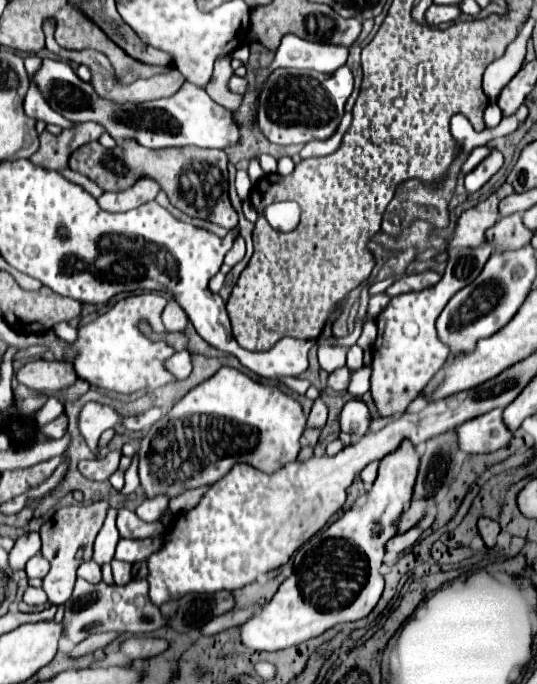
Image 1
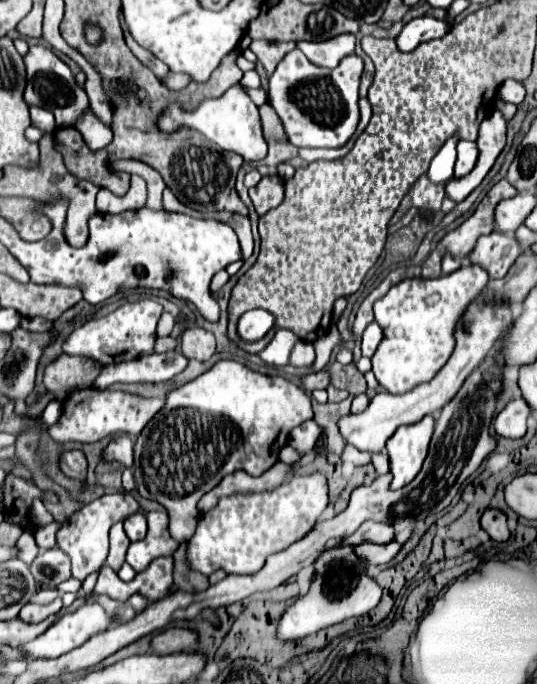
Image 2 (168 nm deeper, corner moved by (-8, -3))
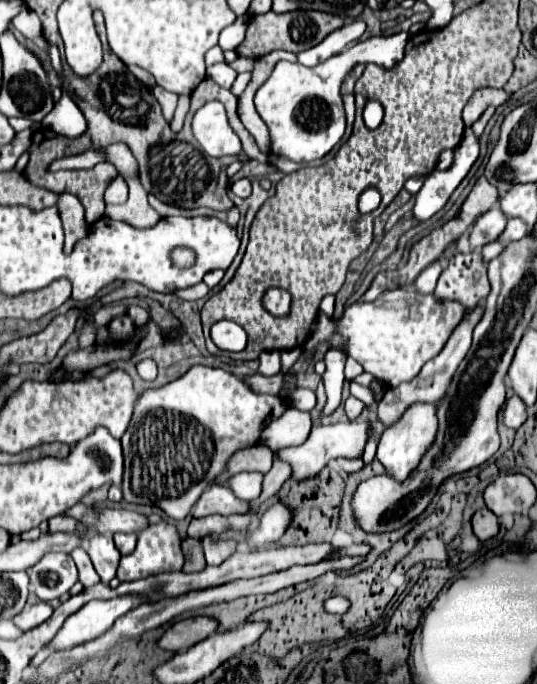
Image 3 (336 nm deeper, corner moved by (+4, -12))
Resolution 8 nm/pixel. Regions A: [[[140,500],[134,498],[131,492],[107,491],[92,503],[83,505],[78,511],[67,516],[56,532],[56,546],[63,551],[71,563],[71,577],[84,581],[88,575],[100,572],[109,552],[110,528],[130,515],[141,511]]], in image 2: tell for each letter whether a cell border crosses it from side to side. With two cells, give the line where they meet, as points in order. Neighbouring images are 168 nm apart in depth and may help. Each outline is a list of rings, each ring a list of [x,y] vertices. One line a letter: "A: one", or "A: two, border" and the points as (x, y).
A: one

